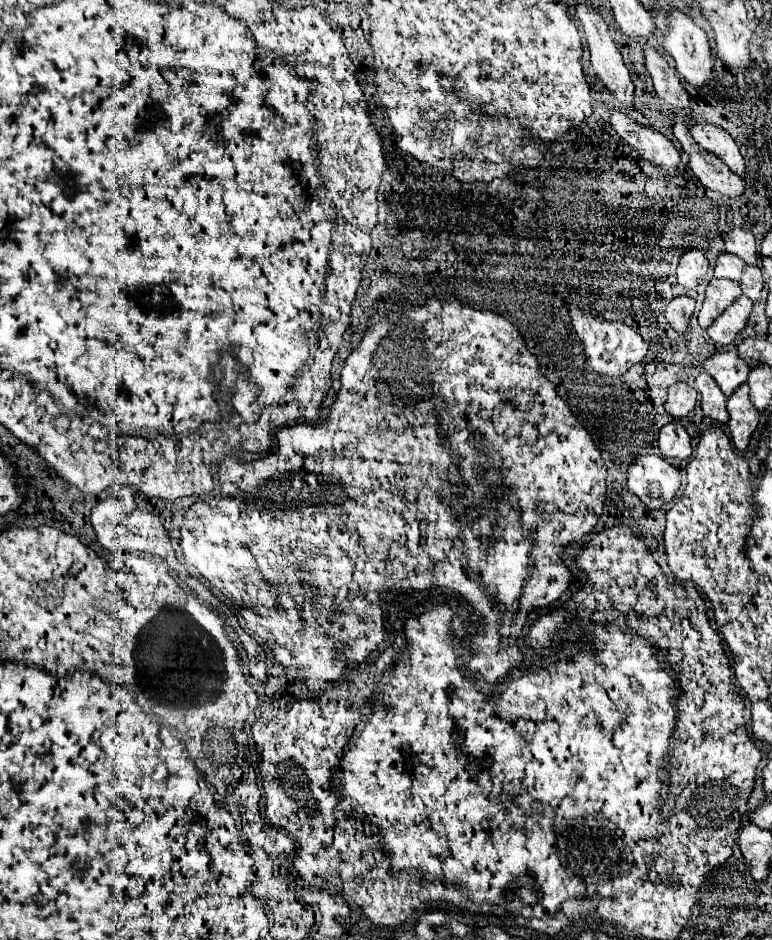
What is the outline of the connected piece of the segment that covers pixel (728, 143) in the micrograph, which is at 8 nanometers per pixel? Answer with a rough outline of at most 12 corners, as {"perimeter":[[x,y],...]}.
{"perimeter":[[695,125],[693,139],[717,155],[739,177],[745,161],[737,143],[725,129]]}

